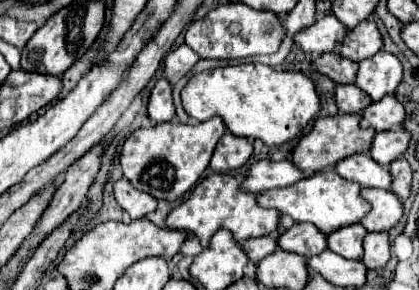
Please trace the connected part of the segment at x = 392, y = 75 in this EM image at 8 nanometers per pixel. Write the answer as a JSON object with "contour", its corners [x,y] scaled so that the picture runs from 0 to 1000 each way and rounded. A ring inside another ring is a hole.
{"contour":[[[905,176],[890,197],[857,217],[847,293],[866,307],[890,348],[905,348],[914,328],[943,321],[957,272],[962,272],[957,210],[924,176]]]}

